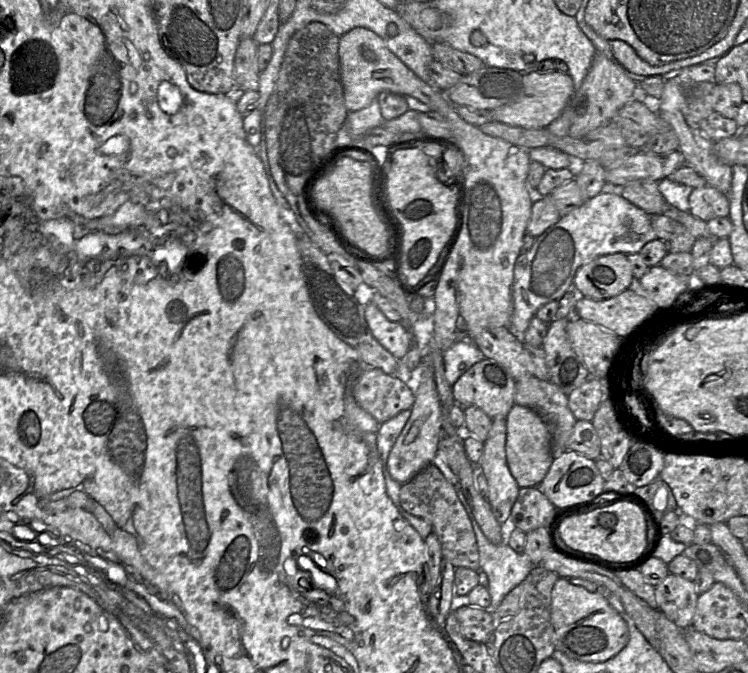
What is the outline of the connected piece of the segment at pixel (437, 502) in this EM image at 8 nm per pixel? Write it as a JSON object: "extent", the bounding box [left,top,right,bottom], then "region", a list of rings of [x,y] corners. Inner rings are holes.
{"extent":[399,464,480,571],"region":[[[434,464],[426,466],[410,481],[402,484],[399,497],[400,505],[406,512],[431,523],[445,559],[456,568],[480,571],[479,551],[471,520],[455,487]]]}

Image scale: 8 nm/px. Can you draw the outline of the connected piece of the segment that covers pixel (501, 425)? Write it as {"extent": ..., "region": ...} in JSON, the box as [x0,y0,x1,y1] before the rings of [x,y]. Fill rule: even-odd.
{"extent":[478,418,520,528],"region":[[[506,418],[492,419],[491,429],[484,441],[482,458],[478,465],[488,484],[488,502],[496,520],[511,528],[509,517],[520,487],[510,472],[506,458]]]}

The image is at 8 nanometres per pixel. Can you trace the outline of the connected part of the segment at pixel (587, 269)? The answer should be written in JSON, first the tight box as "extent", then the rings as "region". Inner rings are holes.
{"extent":[573,253,633,300],"region":[[[623,253],[604,255],[582,265],[573,280],[579,296],[595,300],[615,297],[633,285],[631,264]]]}

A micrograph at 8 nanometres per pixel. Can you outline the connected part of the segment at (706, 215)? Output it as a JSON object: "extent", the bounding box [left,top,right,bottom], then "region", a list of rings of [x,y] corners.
{"extent":[689,185,730,222],"region":[[[710,185],[692,190],[689,207],[690,214],[705,222],[718,217],[728,217],[730,212],[728,195]]]}

